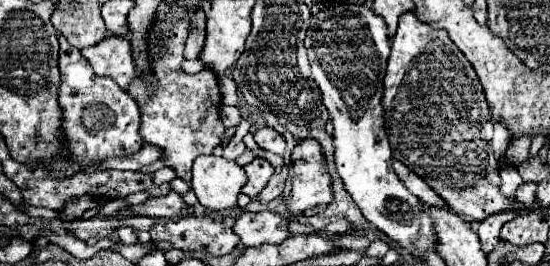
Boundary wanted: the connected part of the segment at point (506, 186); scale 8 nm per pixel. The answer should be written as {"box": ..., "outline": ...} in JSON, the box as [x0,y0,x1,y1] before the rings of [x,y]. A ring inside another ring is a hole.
{"box":[502,163,522,199],"outline":[[[502,163],[502,195],[508,197],[508,199],[514,199],[520,183],[522,183],[522,177],[518,175],[516,167]]]}

